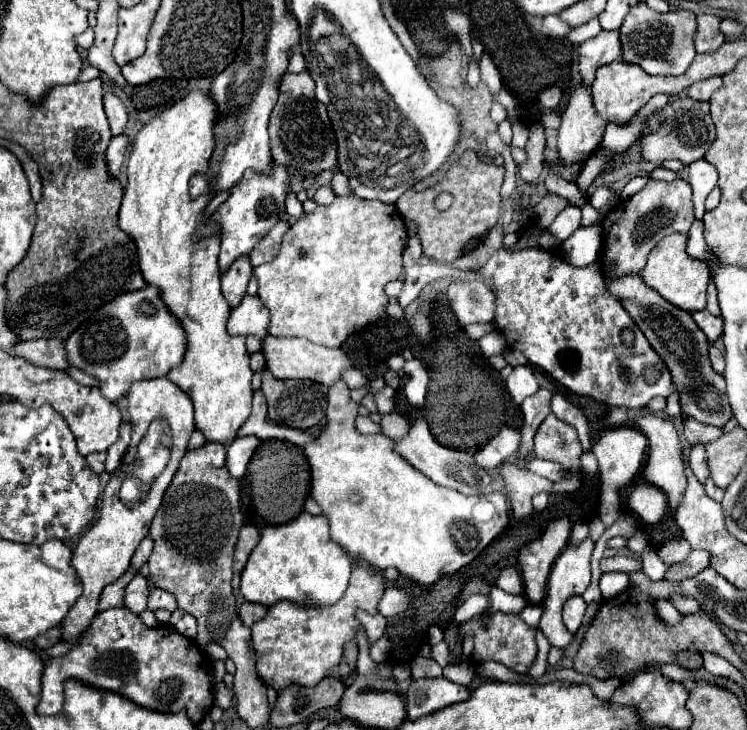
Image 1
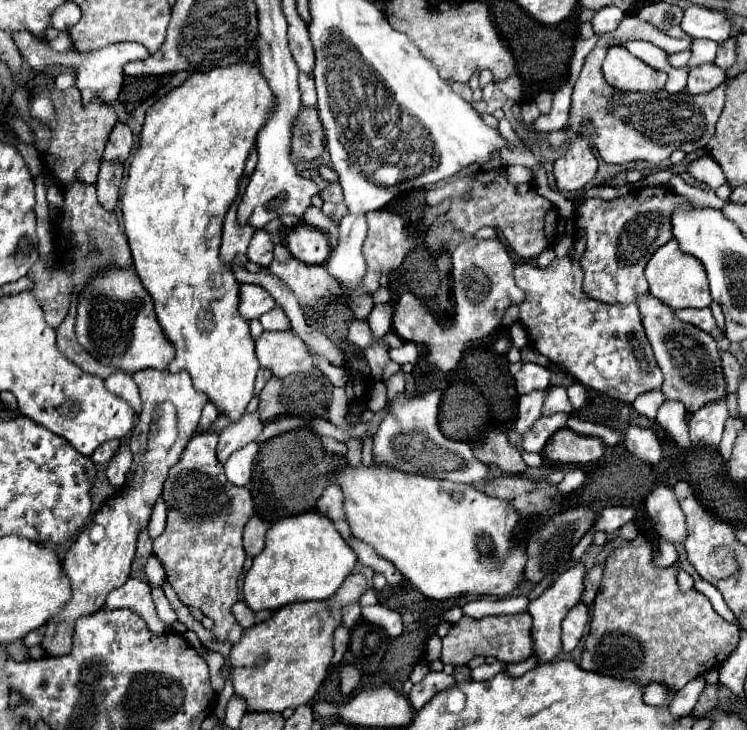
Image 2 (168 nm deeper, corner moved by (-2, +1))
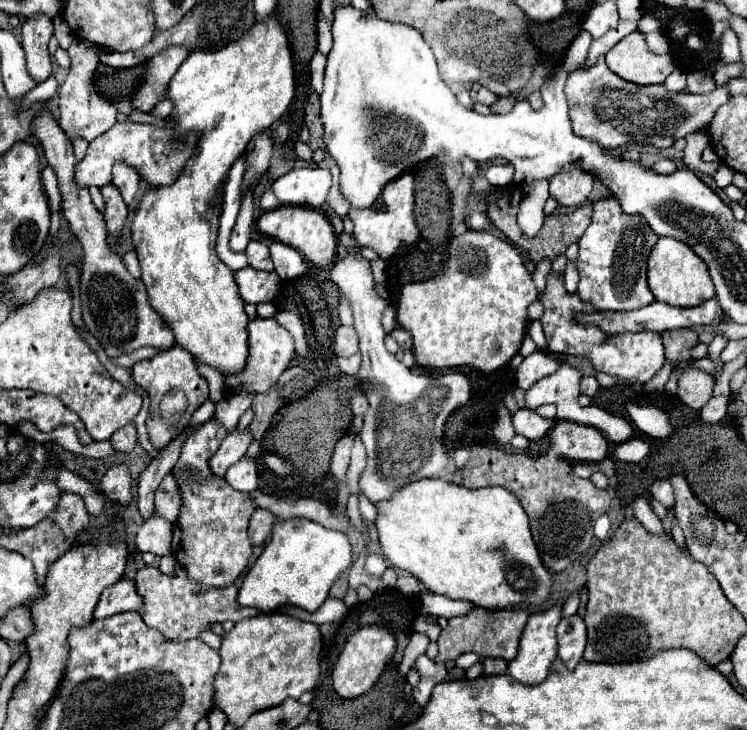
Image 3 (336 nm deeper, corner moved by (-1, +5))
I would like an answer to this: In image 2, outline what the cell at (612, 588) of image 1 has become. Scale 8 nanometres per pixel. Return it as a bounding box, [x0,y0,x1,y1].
[528,562,586,662]

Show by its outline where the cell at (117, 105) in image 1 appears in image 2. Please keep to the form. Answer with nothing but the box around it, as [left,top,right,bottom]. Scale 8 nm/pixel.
[104,120,134,162]

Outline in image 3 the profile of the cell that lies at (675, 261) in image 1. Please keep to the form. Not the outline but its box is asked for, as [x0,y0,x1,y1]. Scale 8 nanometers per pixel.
[647,238,715,308]

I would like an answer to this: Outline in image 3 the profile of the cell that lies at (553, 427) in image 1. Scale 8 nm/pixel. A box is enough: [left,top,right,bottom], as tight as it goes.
[513,408,553,440]

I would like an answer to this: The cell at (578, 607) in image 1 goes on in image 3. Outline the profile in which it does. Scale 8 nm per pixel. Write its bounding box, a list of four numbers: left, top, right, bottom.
[557,614,587,670]

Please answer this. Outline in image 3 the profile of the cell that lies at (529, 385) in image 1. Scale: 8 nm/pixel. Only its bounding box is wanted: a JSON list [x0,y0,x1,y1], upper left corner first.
[515,350,559,390]

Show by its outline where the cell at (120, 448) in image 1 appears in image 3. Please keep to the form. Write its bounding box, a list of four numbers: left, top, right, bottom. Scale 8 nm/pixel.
[101,464,133,506]

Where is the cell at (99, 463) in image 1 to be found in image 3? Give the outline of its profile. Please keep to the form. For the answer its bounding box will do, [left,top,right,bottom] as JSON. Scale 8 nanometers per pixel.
[111,422,137,452]

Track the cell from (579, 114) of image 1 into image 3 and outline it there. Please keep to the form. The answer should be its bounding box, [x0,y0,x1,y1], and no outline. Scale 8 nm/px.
[551,170,593,206]

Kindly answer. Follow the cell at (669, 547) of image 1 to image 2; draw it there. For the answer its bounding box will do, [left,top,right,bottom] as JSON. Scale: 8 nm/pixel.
[644,486,688,546]

